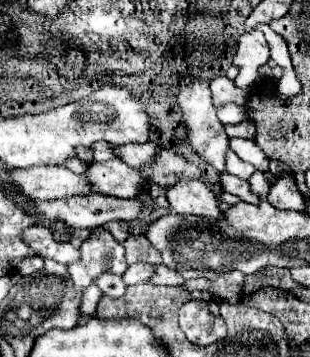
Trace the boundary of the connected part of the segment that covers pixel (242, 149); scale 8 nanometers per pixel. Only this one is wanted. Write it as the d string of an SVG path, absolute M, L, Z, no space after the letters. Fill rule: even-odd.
M230 138L230 148L244 160L250 162L256 168L268 168L270 160L266 158L266 154L256 146L254 140L250 138Z

